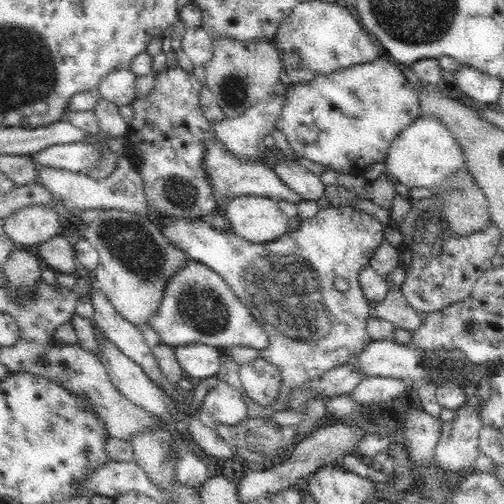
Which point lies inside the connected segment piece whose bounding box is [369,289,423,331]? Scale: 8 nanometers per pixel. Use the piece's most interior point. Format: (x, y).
(394, 308)

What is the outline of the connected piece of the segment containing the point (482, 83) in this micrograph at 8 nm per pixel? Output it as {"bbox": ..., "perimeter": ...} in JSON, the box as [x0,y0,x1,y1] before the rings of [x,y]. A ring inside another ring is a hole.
{"bbox":[454,65,503,104],"perimeter":[[[467,65],[461,66],[460,72],[454,76],[456,86],[458,85],[470,98],[474,98],[478,102],[484,102],[484,104],[486,102],[497,102],[503,81]]]}

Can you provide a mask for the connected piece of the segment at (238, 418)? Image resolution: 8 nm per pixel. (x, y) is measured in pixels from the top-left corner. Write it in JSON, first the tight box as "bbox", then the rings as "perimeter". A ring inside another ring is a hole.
{"bbox":[202,381,247,426],"perimeter":[[[218,381],[203,399],[202,414],[209,422],[234,426],[247,418],[247,410],[242,395],[224,381]]]}

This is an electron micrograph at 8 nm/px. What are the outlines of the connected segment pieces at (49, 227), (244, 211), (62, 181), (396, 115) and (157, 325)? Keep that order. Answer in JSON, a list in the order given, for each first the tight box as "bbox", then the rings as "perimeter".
[{"bbox":[3,205,59,249],"perimeter":[[[50,205],[19,208],[3,218],[4,230],[17,247],[34,249],[35,244],[59,234],[59,213]]]},{"bbox":[226,193,288,243],"perimeter":[[[246,193],[227,203],[226,215],[232,231],[252,243],[267,243],[287,233],[288,217],[274,199]]]},{"bbox":[38,155,152,218],"perimeter":[[[118,155],[115,169],[107,178],[99,181],[89,177],[85,172],[75,173],[64,169],[50,168],[49,166],[40,165],[38,171],[38,182],[44,185],[53,196],[65,200],[71,209],[76,208],[85,214],[94,214],[108,209],[120,209],[152,218],[152,211],[147,206],[142,177],[127,155]]]},{"bbox":[277,56,420,173],"perimeter":[[[382,56],[376,61],[352,65],[331,73],[318,74],[313,80],[306,80],[302,84],[291,83],[286,86],[285,101],[283,103],[284,110],[282,110],[282,116],[280,116],[280,120],[277,122],[277,127],[280,132],[286,136],[286,140],[290,143],[294,156],[308,158],[308,160],[312,160],[312,162],[318,162],[318,164],[323,164],[327,168],[337,168],[339,172],[344,173],[354,173],[354,168],[366,168],[368,164],[384,161],[389,146],[398,134],[400,134],[400,131],[411,126],[412,122],[420,118],[420,103],[417,97],[417,90],[414,89],[414,86],[404,77],[398,66],[396,66],[392,60],[389,60],[388,56]]]},{"bbox":[148,259,269,353],"perimeter":[[[188,259],[168,280],[164,287],[158,310],[148,319],[148,326],[153,328],[160,336],[160,343],[177,347],[192,343],[206,344],[217,349],[238,345],[247,350],[259,350],[266,353],[269,344],[267,332],[260,323],[250,314],[247,306],[235,295],[235,292],[226,284],[226,281],[210,267],[197,261]]]}]

